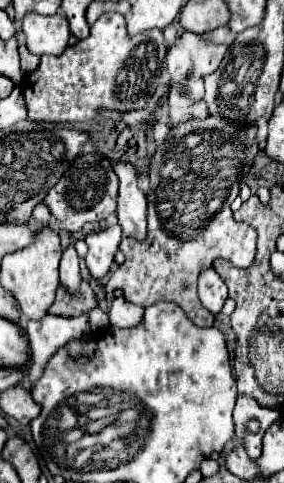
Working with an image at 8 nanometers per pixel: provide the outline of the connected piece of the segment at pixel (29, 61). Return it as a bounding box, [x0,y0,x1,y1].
[18,34,40,74]

